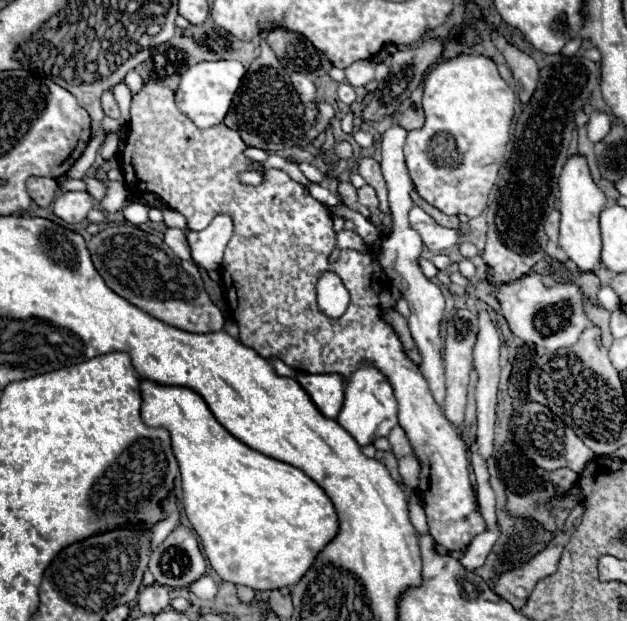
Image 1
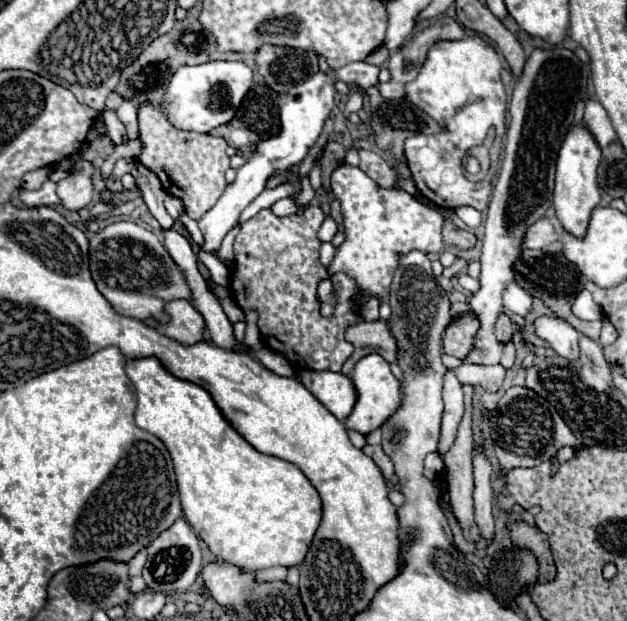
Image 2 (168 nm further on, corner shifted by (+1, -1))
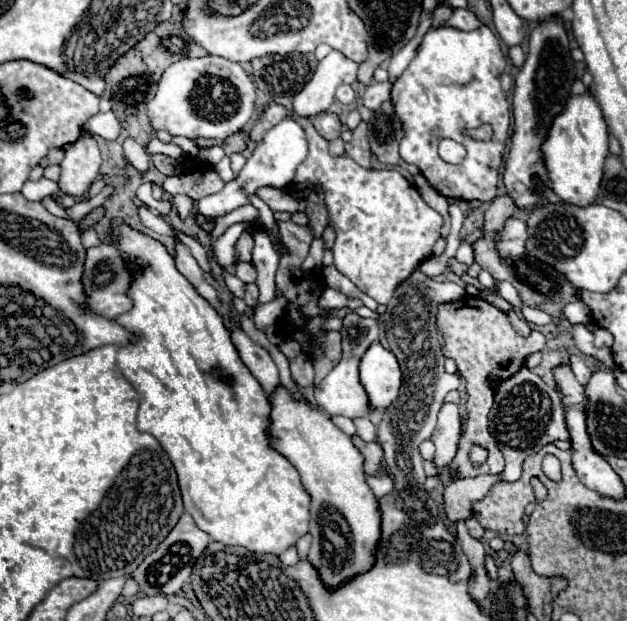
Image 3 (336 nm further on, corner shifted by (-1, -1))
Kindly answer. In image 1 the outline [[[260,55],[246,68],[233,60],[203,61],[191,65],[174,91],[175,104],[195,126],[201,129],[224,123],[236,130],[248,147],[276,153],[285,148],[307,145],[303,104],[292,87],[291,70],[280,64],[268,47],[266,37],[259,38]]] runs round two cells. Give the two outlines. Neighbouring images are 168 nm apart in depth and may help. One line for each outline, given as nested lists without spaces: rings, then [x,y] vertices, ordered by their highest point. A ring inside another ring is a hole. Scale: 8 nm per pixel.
[[[266,37],[259,38],[259,43],[260,55],[248,65],[245,77],[225,115],[224,124],[236,130],[246,146],[254,146],[269,153],[307,145],[304,107],[300,104],[295,87],[292,87],[291,70],[280,64],[272,48],[268,47]]]
[[[237,59],[203,61],[191,65],[181,75],[178,88],[174,91],[175,104],[177,104],[180,112],[185,114],[198,128],[205,129],[222,124],[235,93],[239,89],[243,77],[245,77],[246,69],[245,65]]]

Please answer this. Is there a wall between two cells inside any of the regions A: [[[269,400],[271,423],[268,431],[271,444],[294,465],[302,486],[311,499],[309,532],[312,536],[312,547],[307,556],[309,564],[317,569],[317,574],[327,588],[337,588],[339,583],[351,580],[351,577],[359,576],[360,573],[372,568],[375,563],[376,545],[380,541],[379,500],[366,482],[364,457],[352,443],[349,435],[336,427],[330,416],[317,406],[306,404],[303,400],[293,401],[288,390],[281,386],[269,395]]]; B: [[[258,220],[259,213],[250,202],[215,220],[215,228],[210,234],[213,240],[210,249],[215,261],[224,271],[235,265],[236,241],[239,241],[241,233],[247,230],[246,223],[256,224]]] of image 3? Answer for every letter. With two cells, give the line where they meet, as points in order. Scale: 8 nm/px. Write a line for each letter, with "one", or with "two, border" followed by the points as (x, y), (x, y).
A: one
B: two, border (245, 224), (243, 222), (230, 224), (213, 240)

